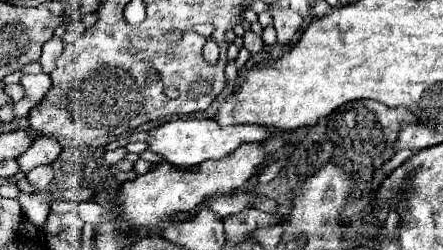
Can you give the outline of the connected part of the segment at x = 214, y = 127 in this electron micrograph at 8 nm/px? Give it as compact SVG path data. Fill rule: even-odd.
M175 119L165 125L159 125L149 133L149 149L159 153L165 161L175 167L189 169L207 159L223 159L231 155L243 143L263 143L269 137L267 127L261 125L229 125L221 127L215 119Z

